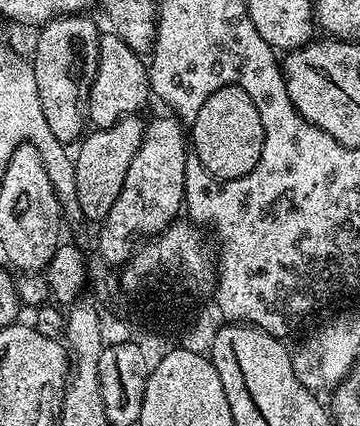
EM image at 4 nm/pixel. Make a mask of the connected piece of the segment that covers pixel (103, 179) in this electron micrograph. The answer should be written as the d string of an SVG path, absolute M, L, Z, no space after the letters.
M140 115L128 116L115 122L110 128L90 131L80 141L81 149L75 152L73 165L79 210L86 221L104 220L115 198L119 198L119 190L123 190L123 178L127 178L127 166L131 166L131 158L135 158L135 150L139 150L143 142L146 121L141 119Z

